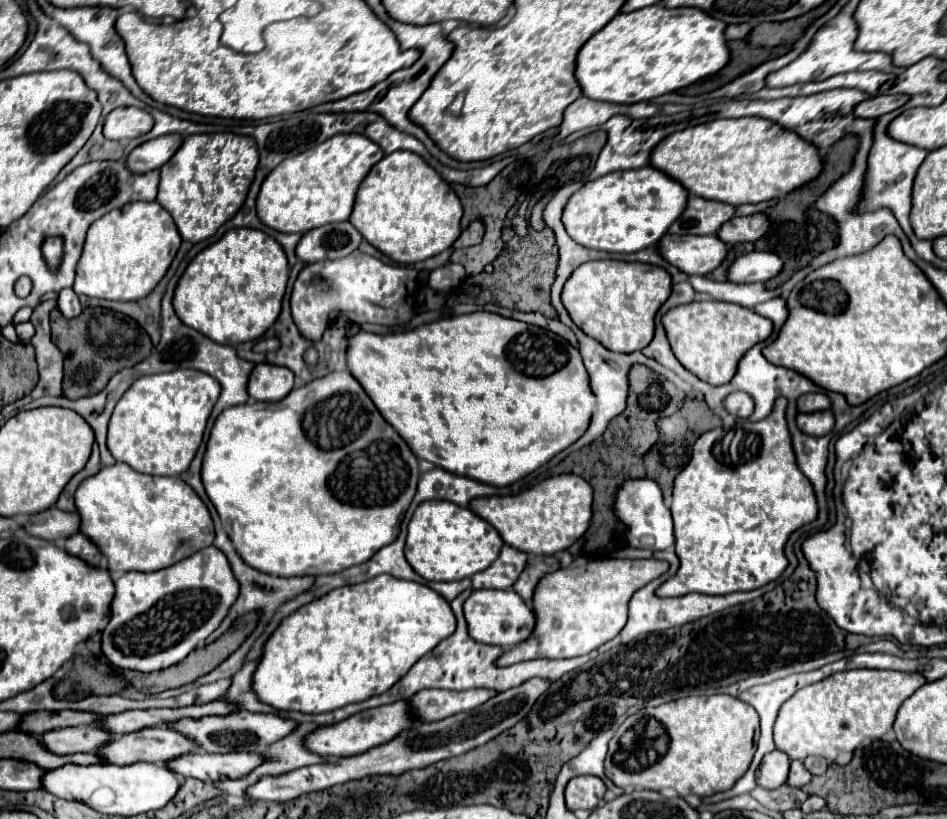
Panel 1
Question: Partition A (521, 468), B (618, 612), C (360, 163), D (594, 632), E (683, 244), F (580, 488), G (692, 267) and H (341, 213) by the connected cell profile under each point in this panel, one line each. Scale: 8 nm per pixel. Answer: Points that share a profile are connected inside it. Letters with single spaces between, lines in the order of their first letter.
A
B D
C H
E G
F

